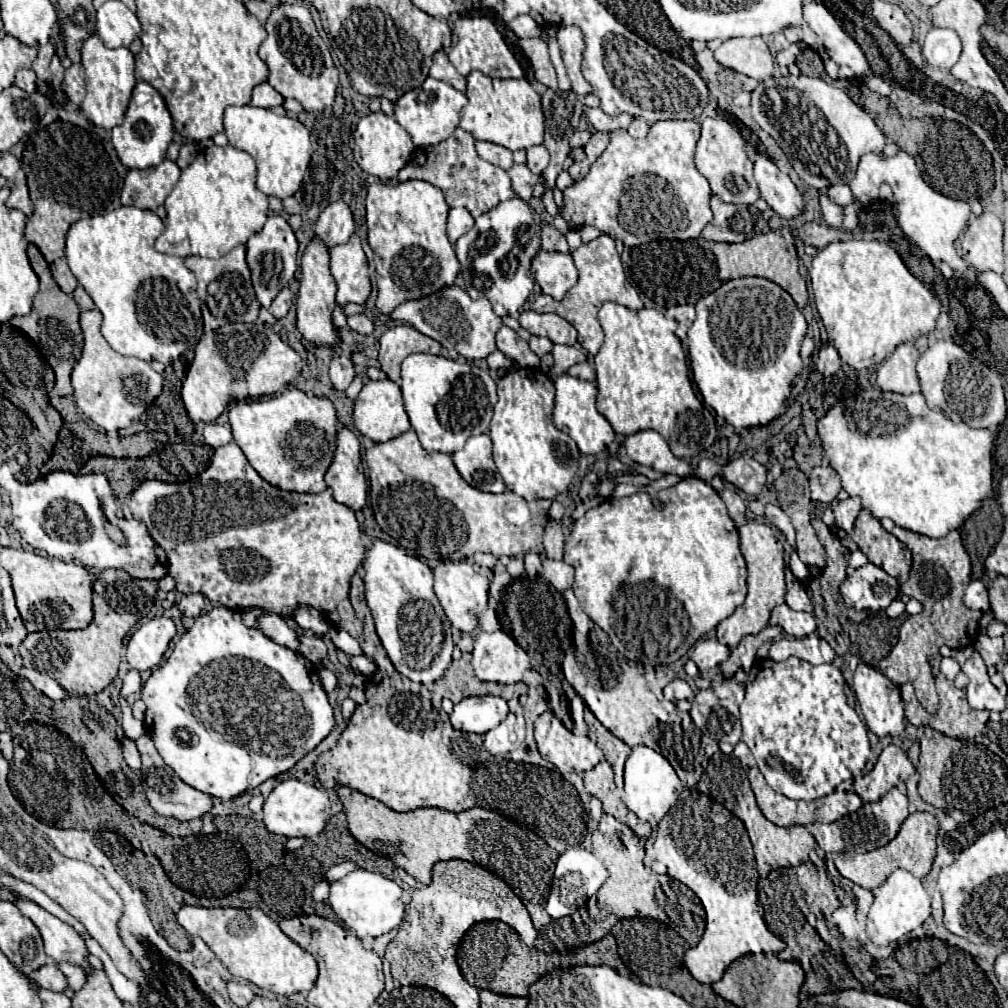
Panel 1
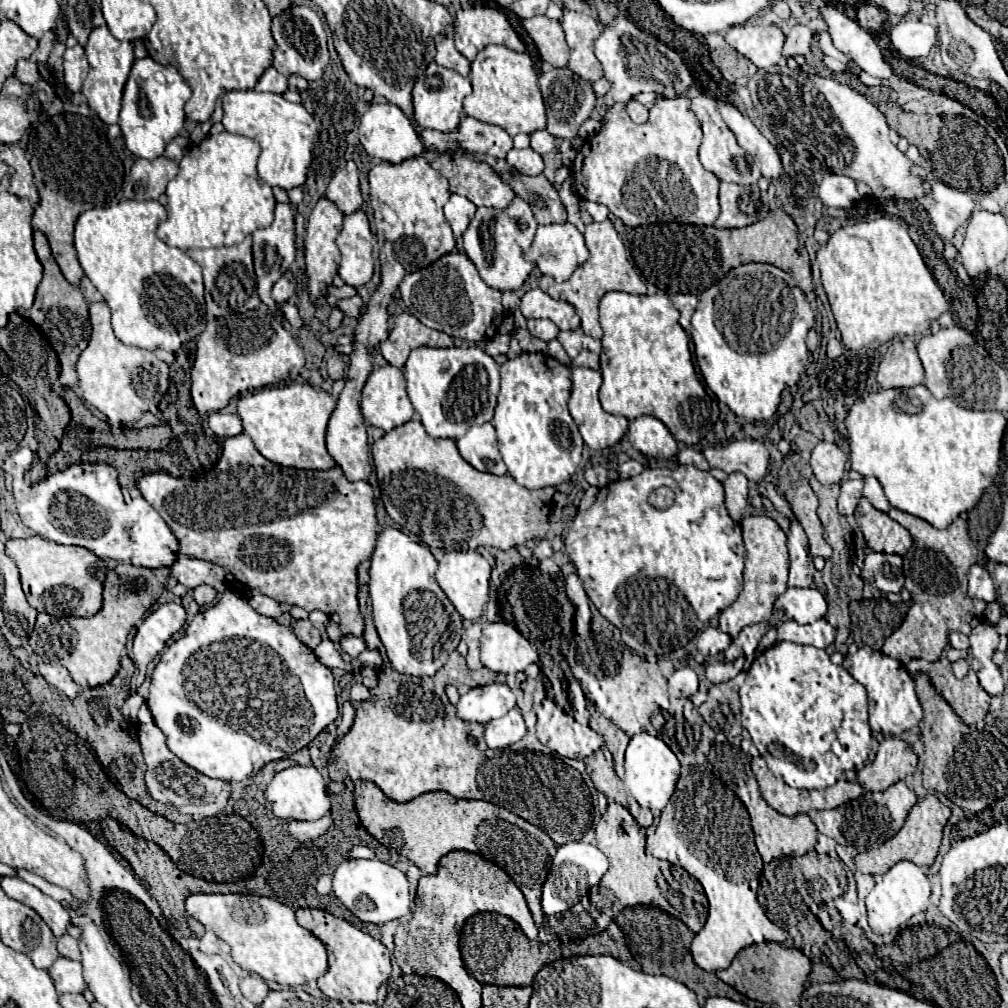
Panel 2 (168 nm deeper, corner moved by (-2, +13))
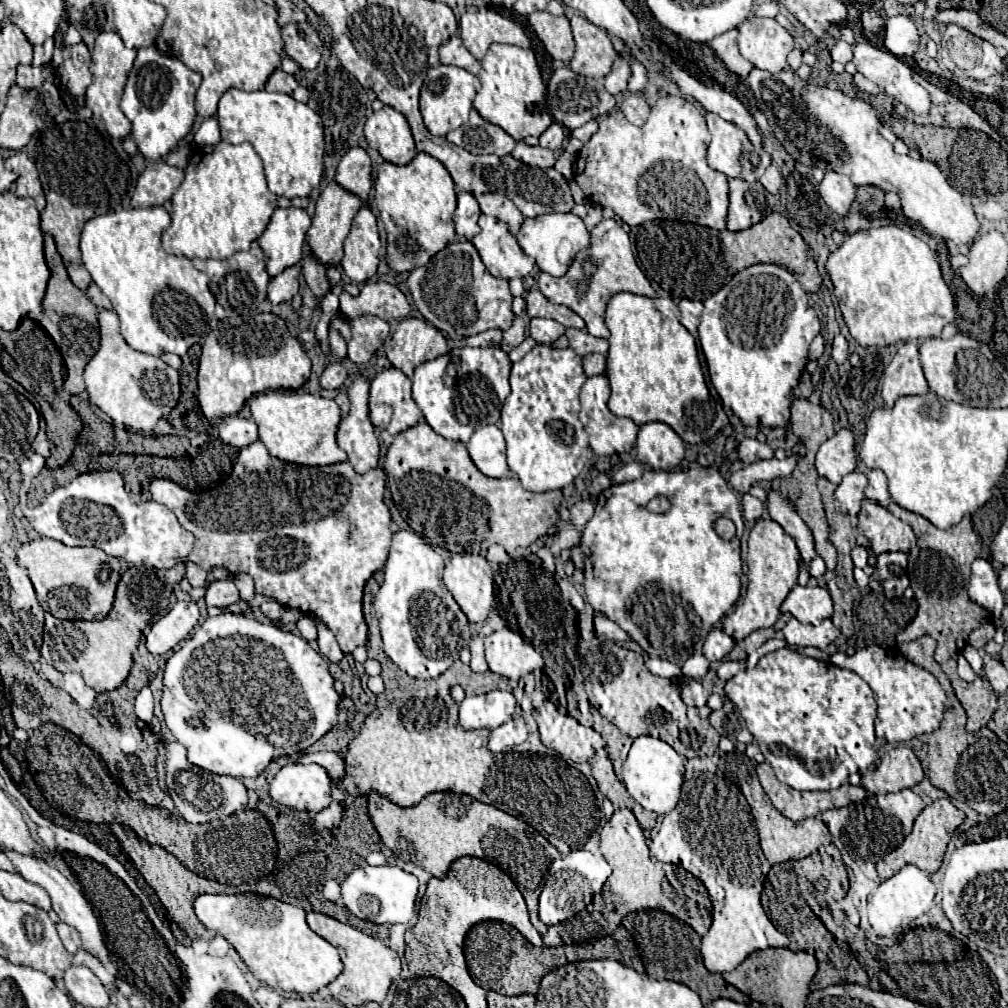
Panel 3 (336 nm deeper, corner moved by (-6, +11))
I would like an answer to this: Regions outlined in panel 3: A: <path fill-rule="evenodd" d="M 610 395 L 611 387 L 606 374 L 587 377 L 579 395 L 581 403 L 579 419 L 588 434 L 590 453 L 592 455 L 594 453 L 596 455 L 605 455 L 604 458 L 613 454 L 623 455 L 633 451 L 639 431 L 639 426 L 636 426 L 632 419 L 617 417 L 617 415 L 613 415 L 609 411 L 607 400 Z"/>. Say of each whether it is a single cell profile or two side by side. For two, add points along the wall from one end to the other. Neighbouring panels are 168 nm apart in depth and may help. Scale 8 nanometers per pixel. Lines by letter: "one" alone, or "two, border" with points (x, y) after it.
A: one

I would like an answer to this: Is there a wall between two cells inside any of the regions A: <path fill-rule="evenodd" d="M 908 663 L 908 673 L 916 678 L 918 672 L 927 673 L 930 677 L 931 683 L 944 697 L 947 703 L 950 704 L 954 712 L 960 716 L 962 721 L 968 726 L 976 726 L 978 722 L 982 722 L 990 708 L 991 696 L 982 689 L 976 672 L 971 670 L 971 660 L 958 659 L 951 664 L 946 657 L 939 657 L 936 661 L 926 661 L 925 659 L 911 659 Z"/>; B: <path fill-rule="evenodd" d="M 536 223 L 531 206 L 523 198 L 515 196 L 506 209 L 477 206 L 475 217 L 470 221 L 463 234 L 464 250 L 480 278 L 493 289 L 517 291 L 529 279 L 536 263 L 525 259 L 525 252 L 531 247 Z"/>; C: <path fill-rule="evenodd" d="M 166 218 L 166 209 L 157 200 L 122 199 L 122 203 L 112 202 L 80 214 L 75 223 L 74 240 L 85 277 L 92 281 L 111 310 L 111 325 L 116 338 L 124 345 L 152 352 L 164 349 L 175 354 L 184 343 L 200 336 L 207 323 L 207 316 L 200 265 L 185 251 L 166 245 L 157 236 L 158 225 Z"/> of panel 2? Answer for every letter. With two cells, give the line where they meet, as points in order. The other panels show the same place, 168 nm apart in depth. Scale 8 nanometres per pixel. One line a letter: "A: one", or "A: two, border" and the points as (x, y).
A: two, border (951, 664), (951, 670), (958, 678), (964, 676), (970, 669)
B: one
C: one

